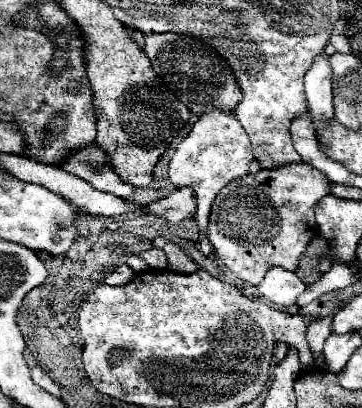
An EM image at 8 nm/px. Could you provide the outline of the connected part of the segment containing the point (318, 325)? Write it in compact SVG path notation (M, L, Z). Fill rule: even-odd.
M330 314L330 316L326 316L326 318L322 318L322 320L314 320L312 324L310 324L310 328L308 328L308 344L310 344L310 348L312 348L312 352L314 354L322 354L322 346L324 346L324 340L330 336L330 332L332 332L332 318L334 318L334 314Z

